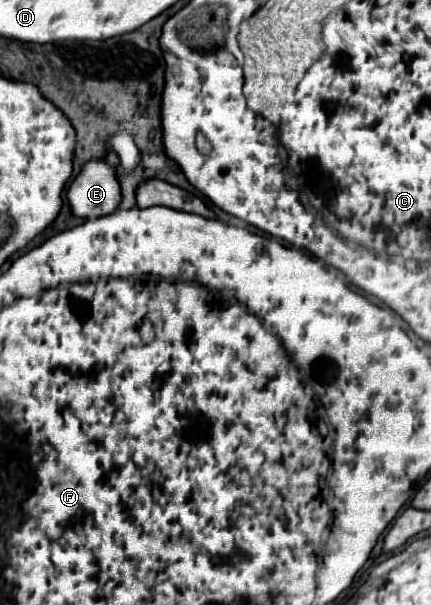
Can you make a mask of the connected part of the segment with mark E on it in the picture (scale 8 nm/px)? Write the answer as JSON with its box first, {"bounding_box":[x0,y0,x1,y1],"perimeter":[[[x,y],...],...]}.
{"bounding_box":[66,153,122,219],"perimeter":[[[108,153],[102,161],[92,161],[84,165],[80,175],[66,191],[66,199],[74,217],[96,219],[118,209],[122,197],[120,185],[114,175],[116,165],[118,157],[114,153]]]}

